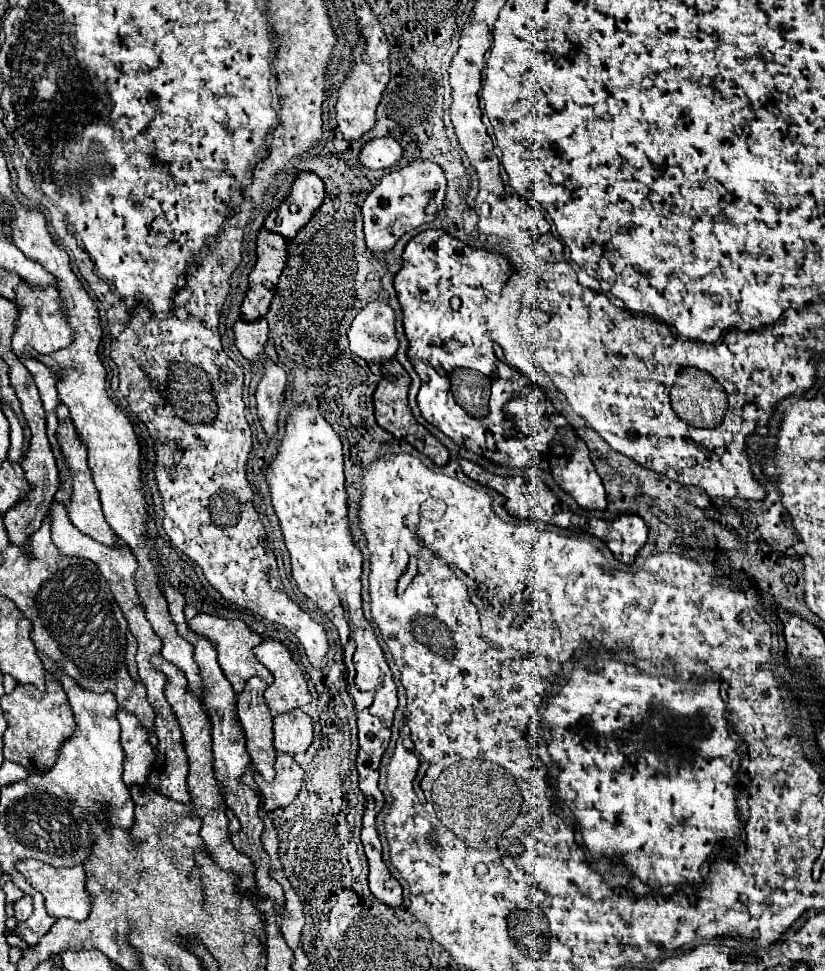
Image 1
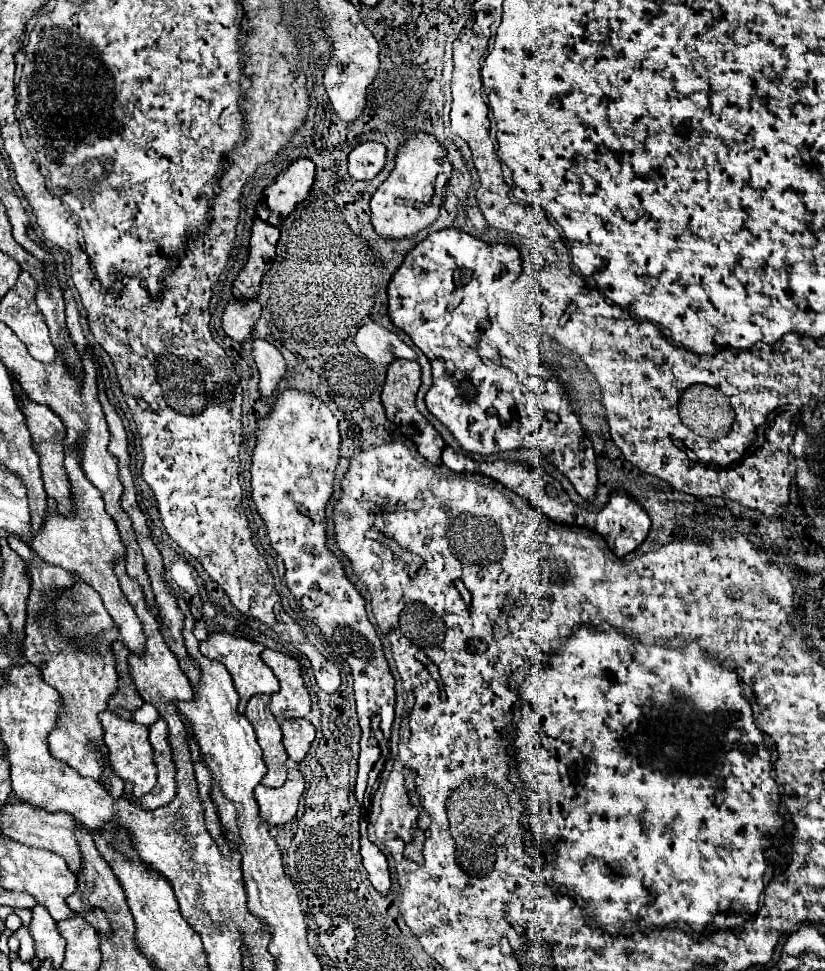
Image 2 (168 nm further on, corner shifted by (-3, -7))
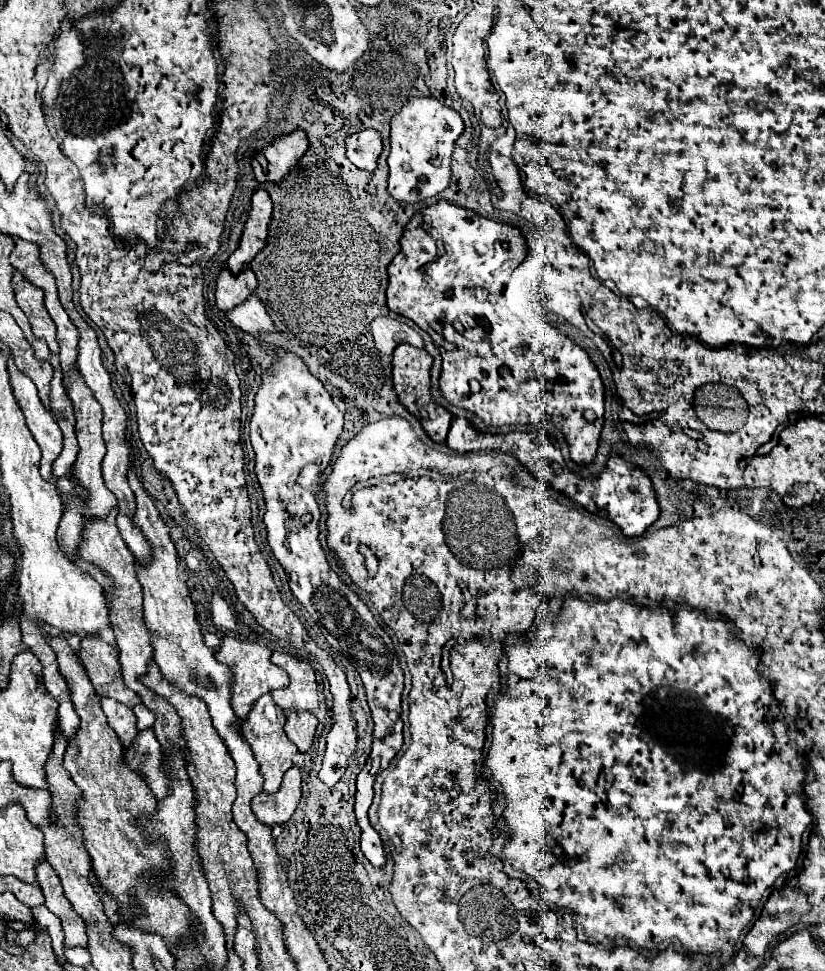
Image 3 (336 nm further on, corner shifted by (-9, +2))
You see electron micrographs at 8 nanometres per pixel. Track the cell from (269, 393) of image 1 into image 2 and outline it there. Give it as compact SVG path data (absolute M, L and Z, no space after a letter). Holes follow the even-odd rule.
M265 340L253 342L253 358L255 358L255 364L261 374L261 382L259 382L261 400L269 402L269 398L277 390L281 378L285 376L285 360L283 360L281 352Z

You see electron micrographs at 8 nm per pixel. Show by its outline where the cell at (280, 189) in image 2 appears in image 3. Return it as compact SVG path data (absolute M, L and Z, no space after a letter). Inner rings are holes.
M293 129L291 133L273 139L273 143L263 149L263 155L267 159L267 169L263 169L257 159L251 159L257 181L277 183L295 167L295 163L299 161L299 157L303 157L307 149L309 149L309 141L301 129Z

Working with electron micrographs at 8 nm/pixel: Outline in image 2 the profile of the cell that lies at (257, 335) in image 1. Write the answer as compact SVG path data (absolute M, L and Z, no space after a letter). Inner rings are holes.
M231 300L227 304L227 310L223 312L223 330L229 338L245 342L251 338L253 326L257 324L259 316L261 316L261 304L257 300L249 302Z

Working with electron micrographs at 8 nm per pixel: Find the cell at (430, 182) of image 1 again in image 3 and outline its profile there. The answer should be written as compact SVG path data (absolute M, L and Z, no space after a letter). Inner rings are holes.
M413 97L391 119L389 193L399 203L417 203L437 195L451 179L451 153L455 139L463 133L461 115L435 97Z

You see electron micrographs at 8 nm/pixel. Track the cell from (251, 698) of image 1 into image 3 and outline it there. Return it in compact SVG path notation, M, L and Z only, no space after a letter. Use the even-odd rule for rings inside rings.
M263 695L255 701L251 713L249 713L249 719L241 723L241 731L243 731L243 737L245 741L251 745L251 751L259 763L259 771L263 775L263 791L265 793L275 793L281 785L281 779L285 775L287 769L293 767L293 761L291 757L297 753L297 747L289 741L289 737L285 735L285 715L283 711L273 703L271 695Z

